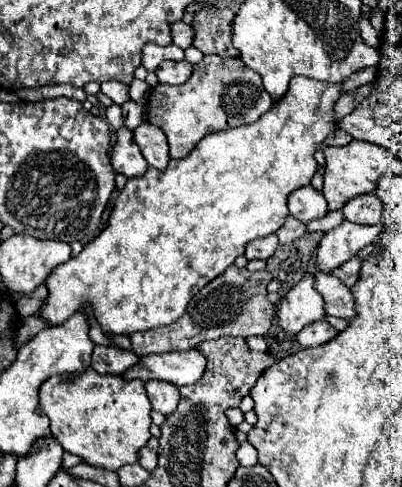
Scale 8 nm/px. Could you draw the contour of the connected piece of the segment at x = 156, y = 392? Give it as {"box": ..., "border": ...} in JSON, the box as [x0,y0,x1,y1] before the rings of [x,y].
{"box":[146,381,178,415],"border":[[[148,381],[146,393],[152,403],[154,411],[160,411],[162,415],[172,413],[178,407],[178,387],[166,381]]]}

